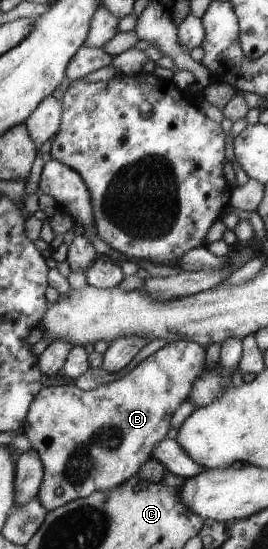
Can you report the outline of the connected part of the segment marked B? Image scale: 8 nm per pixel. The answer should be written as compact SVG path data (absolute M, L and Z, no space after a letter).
M173 341L108 385L100 385L93 390L81 390L73 385L44 387L33 401L26 417L26 425L20 433L28 437L45 467L38 497L48 511L62 507L69 501L85 498L97 490L117 488L137 475L141 465L152 458L157 443L167 437L174 411L182 401L189 399L193 381L201 376L206 365L205 350L206 347L196 342Z

